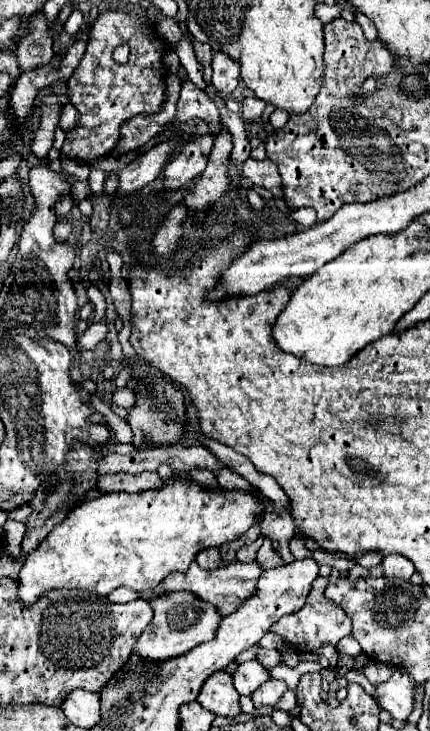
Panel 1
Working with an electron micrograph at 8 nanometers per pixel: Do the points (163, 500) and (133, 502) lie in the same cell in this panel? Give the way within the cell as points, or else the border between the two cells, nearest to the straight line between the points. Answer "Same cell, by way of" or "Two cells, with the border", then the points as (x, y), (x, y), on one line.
Same cell, by way of (150, 513)

